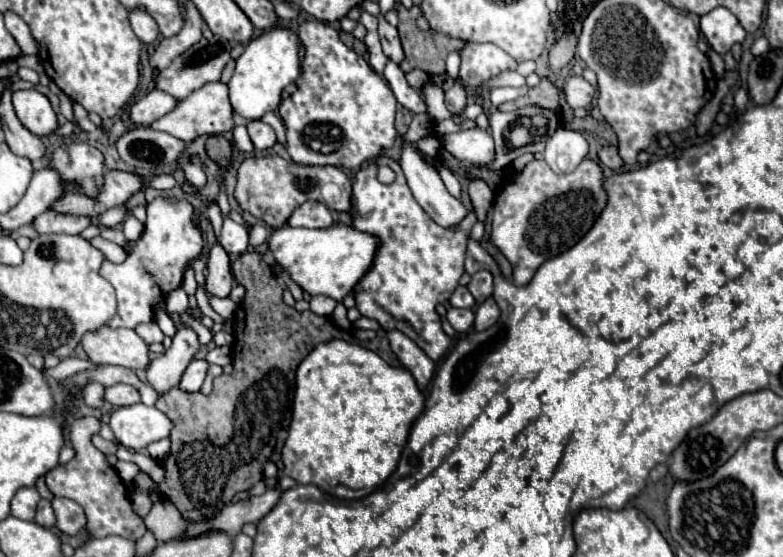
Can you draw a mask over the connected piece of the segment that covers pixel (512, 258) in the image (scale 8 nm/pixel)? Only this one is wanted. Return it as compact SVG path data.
M583 159L573 173L555 173L543 161L531 161L495 197L491 243L509 259L513 283L527 285L537 267L571 249L591 229L607 203L603 171L597 161Z

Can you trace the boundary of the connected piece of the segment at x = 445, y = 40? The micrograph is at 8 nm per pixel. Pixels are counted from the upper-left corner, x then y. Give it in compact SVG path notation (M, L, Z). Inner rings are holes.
M399 5L399 37L405 49L405 59L399 65L403 71L423 69L427 73L443 73L445 59L451 53L453 39L449 35L439 35L435 29L419 29L417 19L423 15L421 5L413 5L411 9Z

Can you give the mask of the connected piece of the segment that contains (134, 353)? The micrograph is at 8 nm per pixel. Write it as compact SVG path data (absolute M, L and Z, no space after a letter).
M103 325L99 331L87 333L81 345L95 363L145 369L151 361L147 343L133 329L111 329Z

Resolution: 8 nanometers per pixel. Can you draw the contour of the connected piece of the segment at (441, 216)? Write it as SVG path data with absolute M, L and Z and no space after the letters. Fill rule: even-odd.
M403 141L403 145L401 145L399 165L401 165L401 169L403 169L405 177L407 177L407 183L409 183L409 189L413 191L413 197L415 197L417 203L431 215L433 221L437 221L437 223L443 225L443 227L451 227L451 225L457 225L457 223L467 215L467 209L463 207L463 203L461 203L459 199L455 199L455 197L447 191L447 187L445 187L443 179L439 177L437 169L435 169L435 167L421 155L421 151L419 151L417 147L413 147L409 141Z

